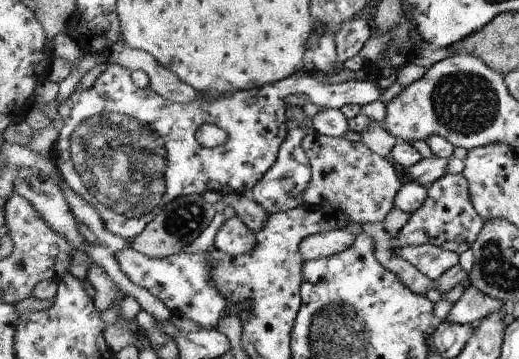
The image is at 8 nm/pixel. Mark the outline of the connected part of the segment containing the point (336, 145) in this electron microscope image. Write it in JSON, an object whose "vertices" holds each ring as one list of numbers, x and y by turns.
{"vertices":[[311,128,301,140,309,159,311,180,301,192,301,202,308,206,337,204,357,224,383,222,395,209,395,196,403,178,391,158,371,152,361,141,350,142,344,137,328,137]]}

